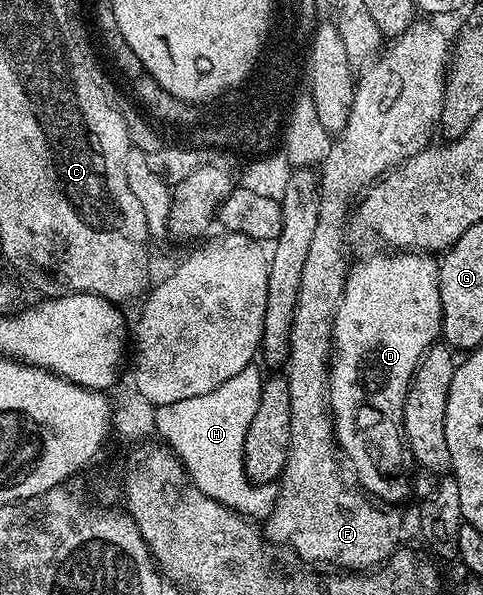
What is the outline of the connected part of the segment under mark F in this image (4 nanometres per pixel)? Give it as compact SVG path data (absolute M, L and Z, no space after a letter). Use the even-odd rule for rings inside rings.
M414 23L389 45L392 46L388 50L385 48L367 66L369 69L361 77L359 74L350 107L350 119L346 119L346 127L333 140L323 165L318 169L320 178L318 227L314 231L314 240L310 243L306 263L302 267L302 283L298 287L298 303L294 309L294 323L290 329L290 347L286 362L286 376L290 391L290 451L284 474L278 482L276 506L262 525L262 532L269 542L289 541L302 560L329 561L332 567L339 567L344 571L375 569L377 565L383 565L385 561L390 560L401 548L400 521L388 510L391 508L377 503L355 484L348 485L343 471L340 470L342 461L338 456L336 435L332 432L332 415L328 403L332 321L340 306L344 294L344 281L348 278L350 268L350 261L344 258L344 233L346 237L350 210L357 198L375 185L385 173L429 148L431 141L428 140L431 139L432 132L434 134L437 132L440 124L446 66L450 61L449 38L447 41L443 31L435 29L432 25Z

